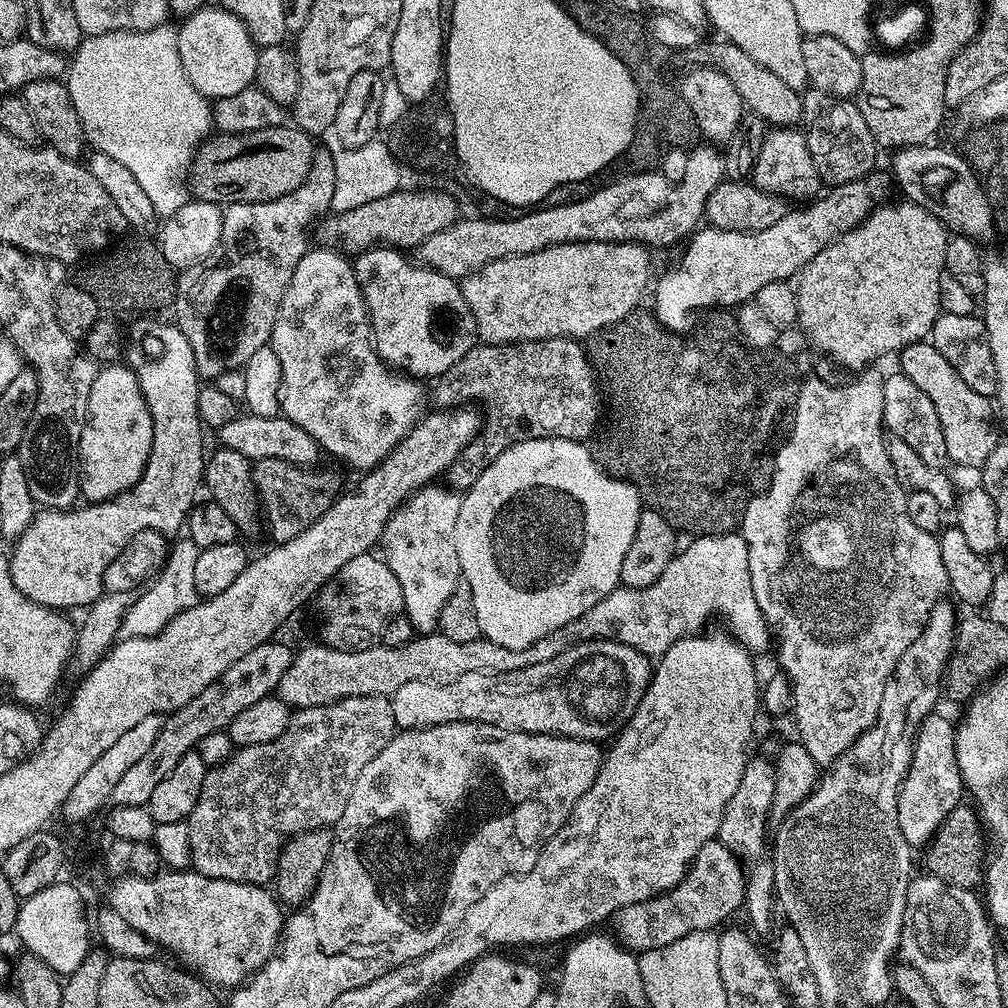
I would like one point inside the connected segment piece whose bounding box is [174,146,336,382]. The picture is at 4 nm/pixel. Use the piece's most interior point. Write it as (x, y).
(225, 308)

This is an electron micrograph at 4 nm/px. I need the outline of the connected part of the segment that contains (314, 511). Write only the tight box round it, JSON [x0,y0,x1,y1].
[252,458,341,544]

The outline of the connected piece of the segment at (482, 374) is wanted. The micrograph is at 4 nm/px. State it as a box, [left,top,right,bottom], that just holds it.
[435,336,602,490]

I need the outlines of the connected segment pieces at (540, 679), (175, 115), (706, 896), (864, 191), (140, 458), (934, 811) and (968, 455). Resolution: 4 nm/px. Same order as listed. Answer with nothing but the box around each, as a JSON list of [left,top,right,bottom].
[[390,638,653,742],[66,27,214,218],[614,842,746,954],[655,174,880,334],[78,362,153,502],[898,710,965,846],[898,342,998,469]]

